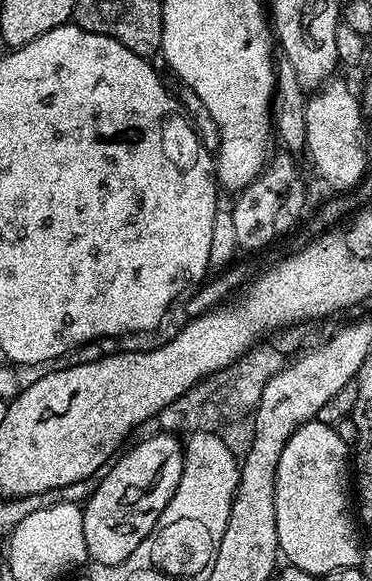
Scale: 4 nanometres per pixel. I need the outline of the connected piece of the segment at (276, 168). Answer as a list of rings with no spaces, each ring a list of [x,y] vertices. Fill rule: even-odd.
[[[287,153],[272,154],[269,162],[260,171],[259,176],[250,185],[234,196],[235,204],[229,207],[233,217],[233,226],[237,232],[237,241],[240,248],[245,252],[259,251],[262,247],[270,245],[274,239],[279,239],[299,219],[303,211],[303,183],[299,180],[299,167],[294,163],[292,156]]]

